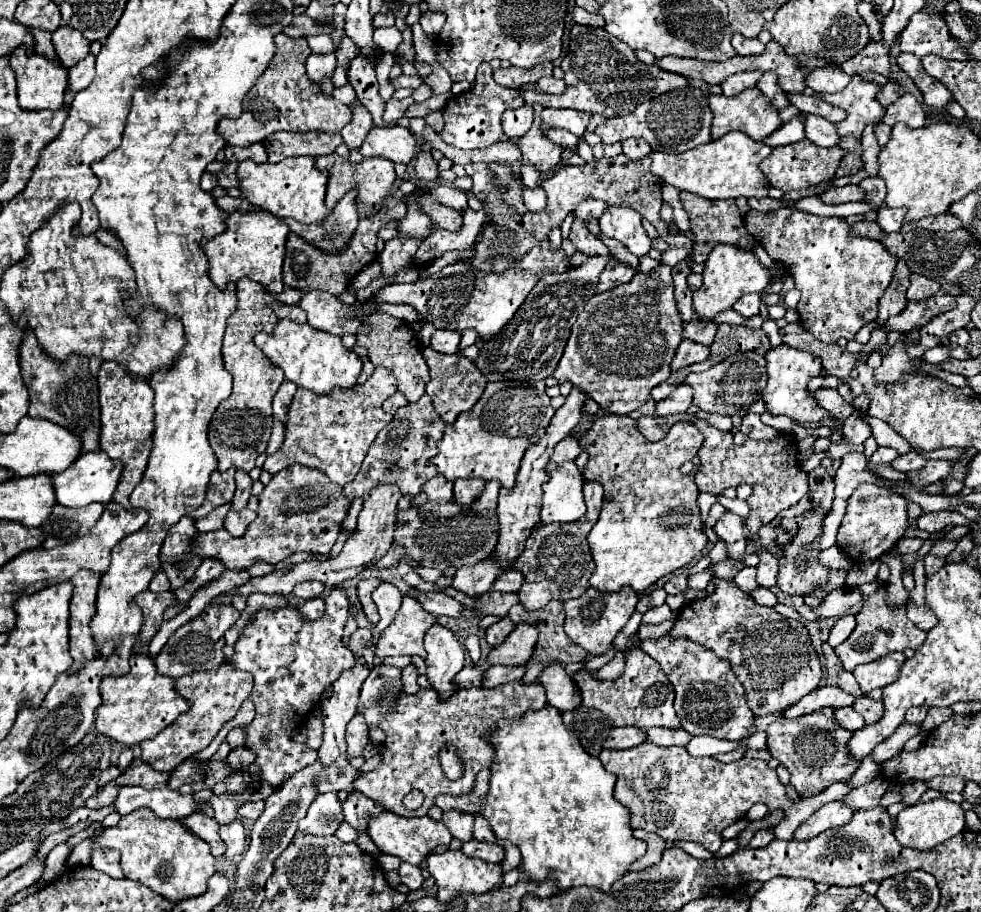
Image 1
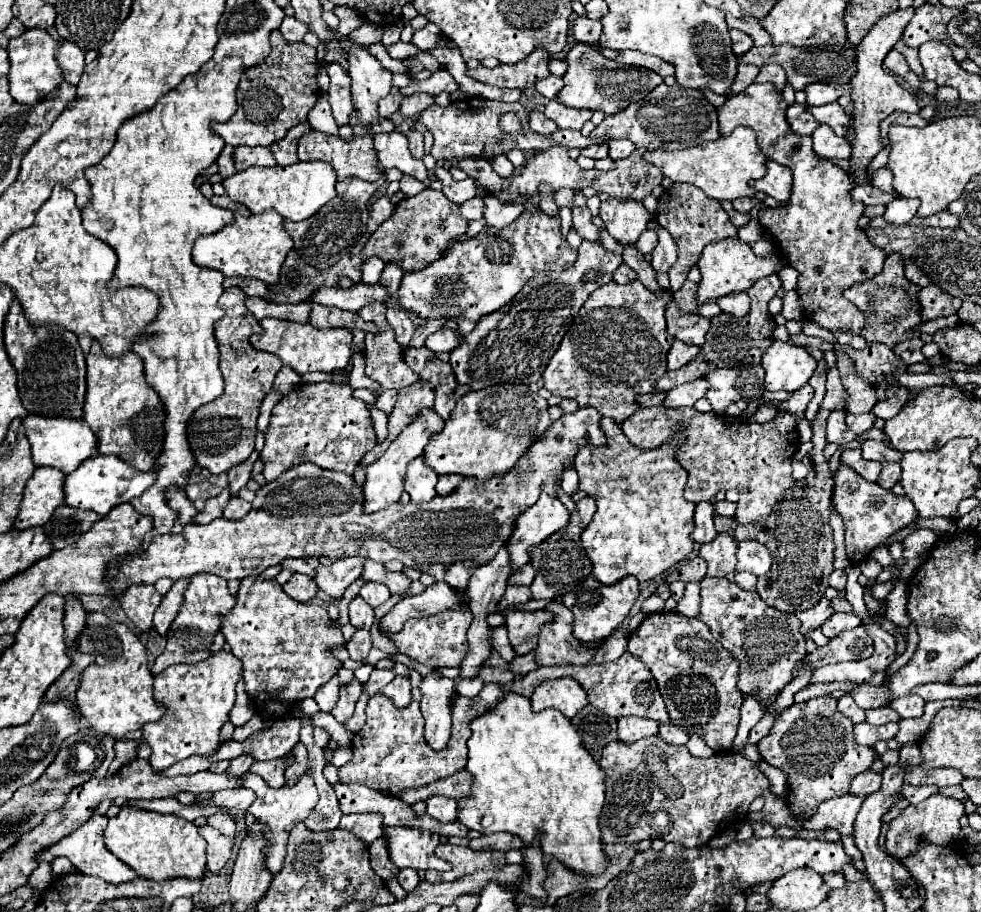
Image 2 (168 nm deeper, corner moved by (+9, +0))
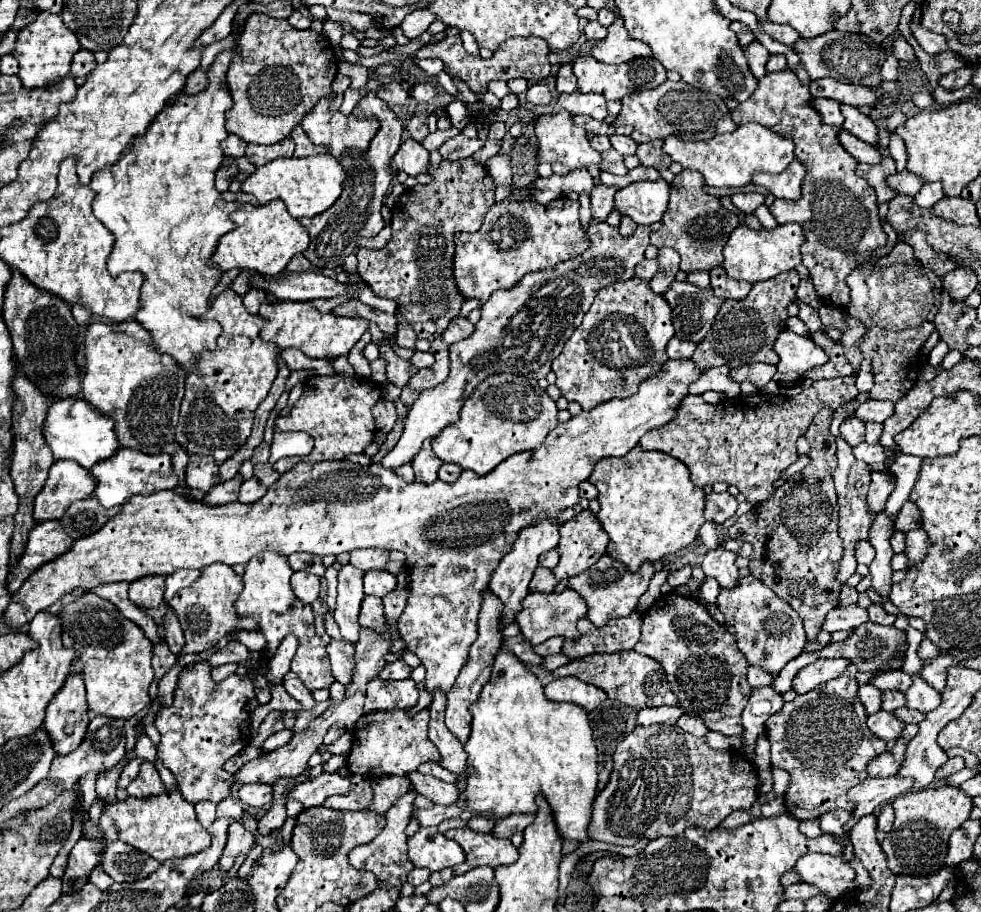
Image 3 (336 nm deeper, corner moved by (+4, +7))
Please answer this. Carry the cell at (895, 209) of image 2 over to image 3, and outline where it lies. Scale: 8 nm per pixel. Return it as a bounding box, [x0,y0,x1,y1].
[913,183,943,209]

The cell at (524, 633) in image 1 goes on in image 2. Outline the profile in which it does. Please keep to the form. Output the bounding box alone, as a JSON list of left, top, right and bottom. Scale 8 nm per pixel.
[504,608,554,656]

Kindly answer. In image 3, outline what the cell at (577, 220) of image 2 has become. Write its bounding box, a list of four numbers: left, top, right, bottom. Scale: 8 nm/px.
[591,185,615,219]

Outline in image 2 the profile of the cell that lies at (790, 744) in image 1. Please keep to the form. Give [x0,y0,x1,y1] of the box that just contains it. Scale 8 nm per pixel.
[758,696,878,820]

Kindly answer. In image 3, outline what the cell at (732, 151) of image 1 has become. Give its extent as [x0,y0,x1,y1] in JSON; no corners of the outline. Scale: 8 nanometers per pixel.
[663,123,793,189]

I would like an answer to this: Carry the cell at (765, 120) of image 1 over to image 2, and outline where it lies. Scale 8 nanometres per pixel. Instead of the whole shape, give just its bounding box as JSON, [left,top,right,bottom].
[718,84,886,334]

